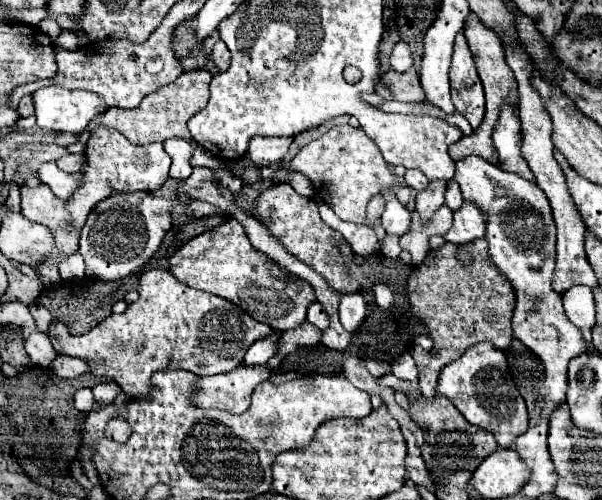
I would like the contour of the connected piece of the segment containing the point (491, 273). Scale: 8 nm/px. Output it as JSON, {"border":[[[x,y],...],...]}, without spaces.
{"border":[[[483,238],[465,246],[473,252],[475,258],[469,270],[463,268],[463,264],[455,256],[459,246],[447,242],[447,246],[431,250],[425,262],[407,278],[411,314],[425,324],[435,348],[435,352],[417,350],[413,354],[419,368],[421,394],[427,398],[433,398],[437,394],[437,376],[441,372],[441,366],[447,366],[449,362],[461,358],[469,346],[489,342],[497,350],[505,350],[513,338],[511,316],[515,300],[511,284],[507,284],[507,278],[499,274],[491,262],[487,262],[487,242]]]}

